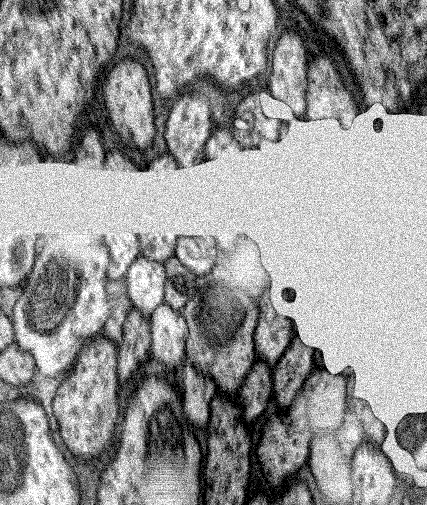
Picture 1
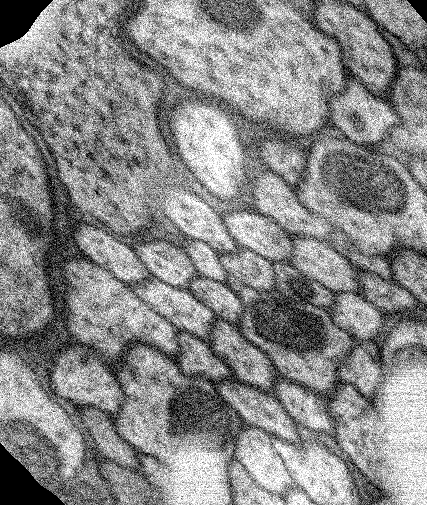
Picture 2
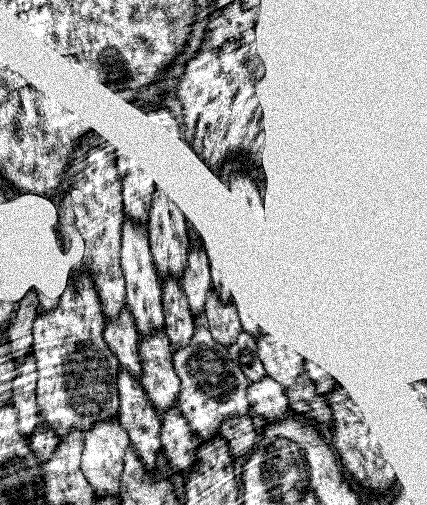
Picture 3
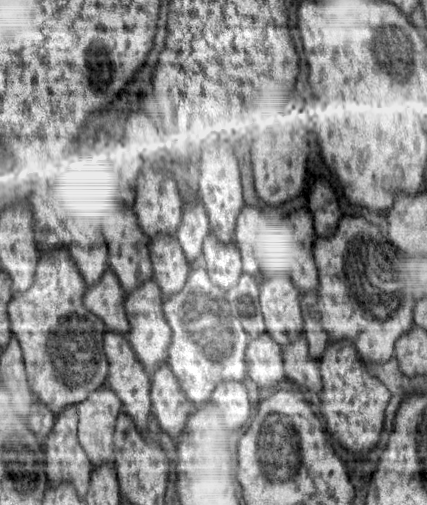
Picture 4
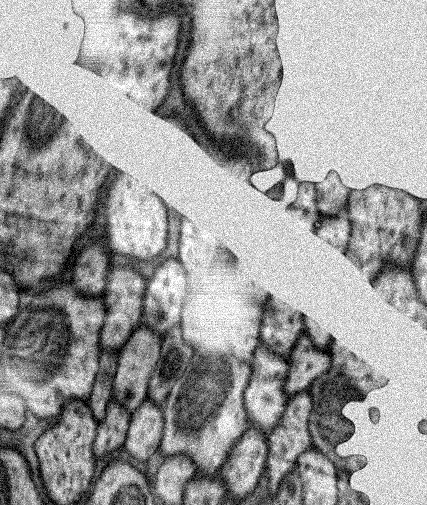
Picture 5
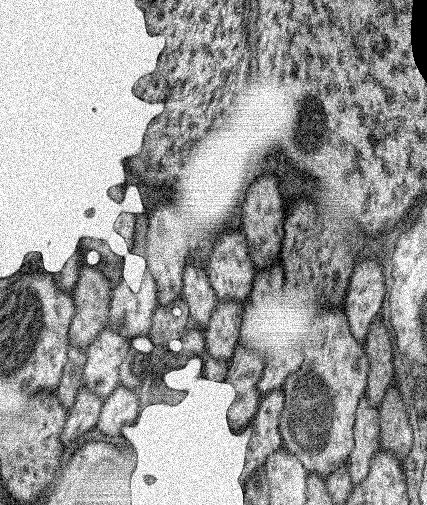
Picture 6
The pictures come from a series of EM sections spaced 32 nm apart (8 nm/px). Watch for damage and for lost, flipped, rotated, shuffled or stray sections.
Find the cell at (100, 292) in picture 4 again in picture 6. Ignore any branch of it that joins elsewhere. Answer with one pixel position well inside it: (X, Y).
(282, 361)

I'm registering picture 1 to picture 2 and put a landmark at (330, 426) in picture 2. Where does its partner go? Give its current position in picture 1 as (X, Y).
(247, 420)

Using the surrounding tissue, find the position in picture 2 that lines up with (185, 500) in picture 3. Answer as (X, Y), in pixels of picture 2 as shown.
(348, 456)

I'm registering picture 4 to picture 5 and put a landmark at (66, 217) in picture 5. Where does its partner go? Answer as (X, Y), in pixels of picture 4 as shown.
(342, 147)

